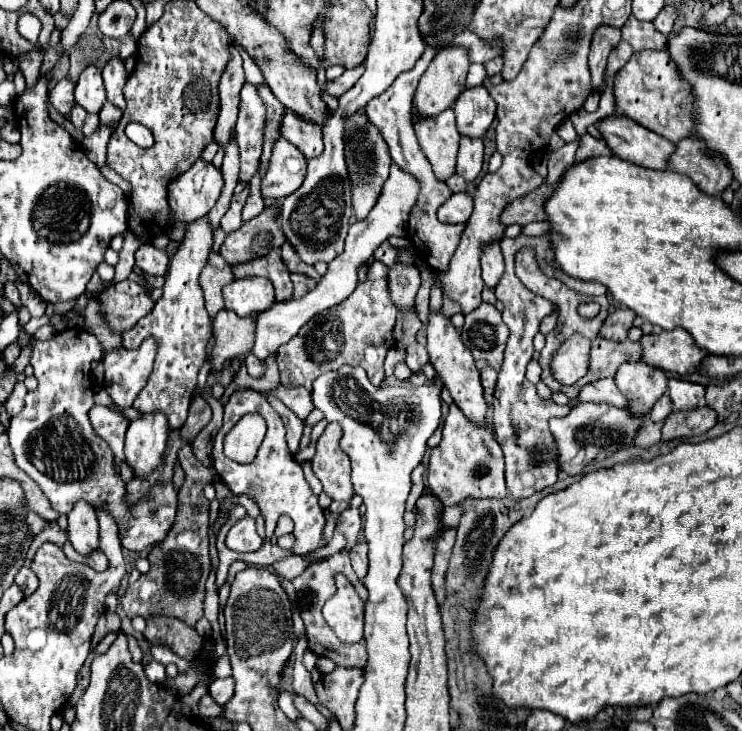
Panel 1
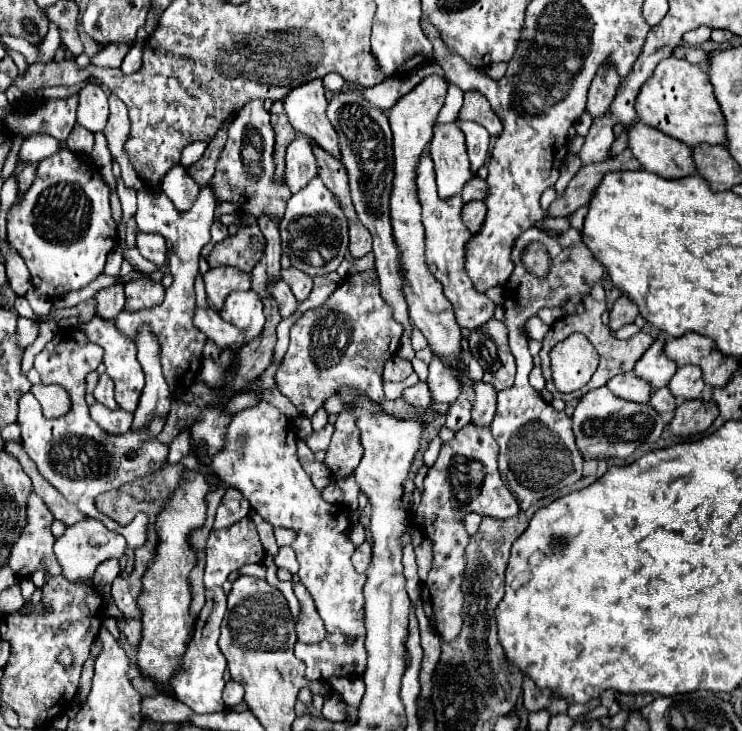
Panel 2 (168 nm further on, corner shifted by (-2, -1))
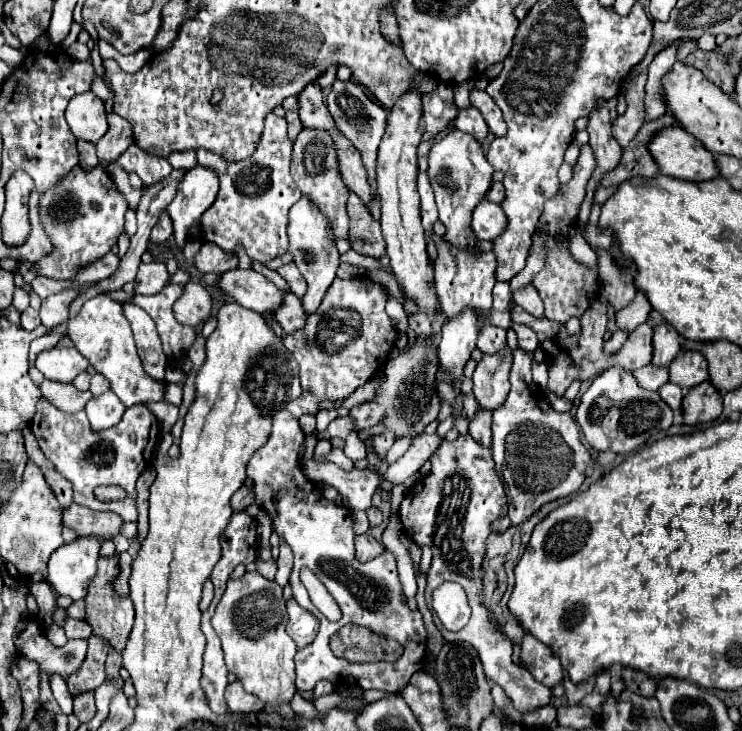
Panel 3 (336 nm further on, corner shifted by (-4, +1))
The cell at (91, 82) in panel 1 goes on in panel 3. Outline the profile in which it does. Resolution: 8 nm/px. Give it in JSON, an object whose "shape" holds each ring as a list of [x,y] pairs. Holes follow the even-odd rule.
{"shape":[[[84,92],[84,94],[74,96],[68,104],[66,120],[68,120],[72,134],[78,140],[88,140],[94,144],[108,130],[104,102],[94,92]]]}

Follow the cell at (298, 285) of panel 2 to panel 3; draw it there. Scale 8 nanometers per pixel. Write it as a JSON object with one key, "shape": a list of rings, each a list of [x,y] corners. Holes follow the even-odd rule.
{"shape":[[[290,262],[290,264],[282,266],[282,268],[278,268],[278,274],[288,282],[290,290],[292,290],[298,298],[302,298],[302,296],[304,296],[304,290],[308,288],[308,284],[304,282],[304,276],[296,270],[294,262]]]}

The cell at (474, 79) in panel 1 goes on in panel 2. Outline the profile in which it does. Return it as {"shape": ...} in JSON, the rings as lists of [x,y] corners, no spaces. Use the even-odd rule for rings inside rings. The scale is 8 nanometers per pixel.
{"shape":[[[451,84],[445,98],[445,104],[440,110],[435,123],[450,123],[456,121],[463,105],[464,92],[456,85]]]}

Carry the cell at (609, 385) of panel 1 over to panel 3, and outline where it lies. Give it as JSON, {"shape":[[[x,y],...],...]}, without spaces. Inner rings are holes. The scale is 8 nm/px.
{"shape":[[[644,366],[632,374],[640,382],[640,386],[644,386],[644,390],[660,390],[668,382],[668,370],[666,368]]]}

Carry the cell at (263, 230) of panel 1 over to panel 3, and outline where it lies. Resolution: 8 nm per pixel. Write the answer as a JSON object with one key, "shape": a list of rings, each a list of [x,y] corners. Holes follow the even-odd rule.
{"shape":[[[204,242],[200,252],[194,256],[194,264],[202,274],[222,274],[238,268],[238,258],[234,254],[228,254],[226,250],[220,250],[220,246],[216,246],[214,242]]]}

